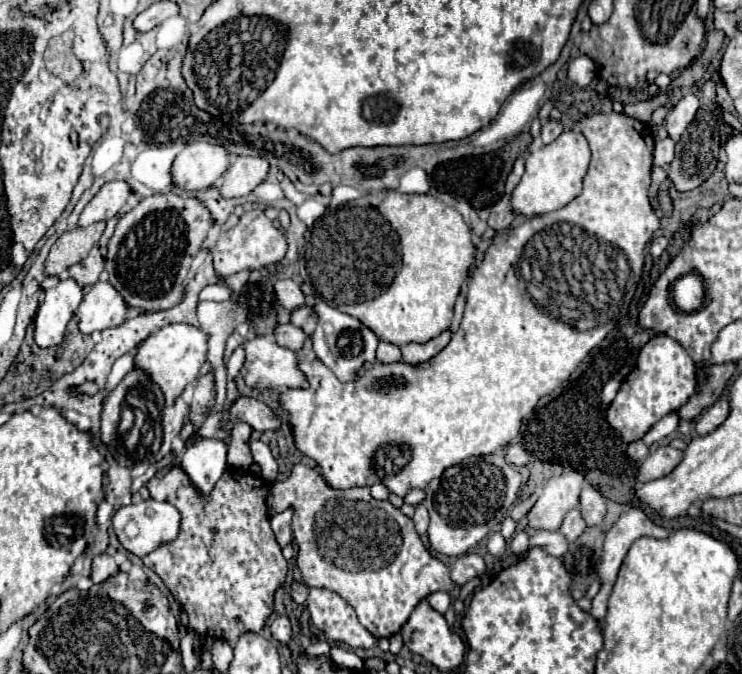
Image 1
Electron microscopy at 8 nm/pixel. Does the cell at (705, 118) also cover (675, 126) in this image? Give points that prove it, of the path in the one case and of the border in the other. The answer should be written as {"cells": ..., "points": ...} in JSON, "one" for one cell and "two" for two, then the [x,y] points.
{"cells":"two","points":[[676,142],[681,139],[686,129],[692,124],[698,112],[700,102],[697,93]]}

